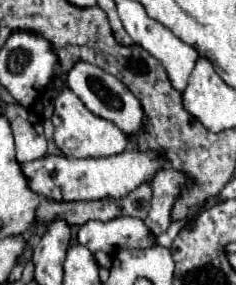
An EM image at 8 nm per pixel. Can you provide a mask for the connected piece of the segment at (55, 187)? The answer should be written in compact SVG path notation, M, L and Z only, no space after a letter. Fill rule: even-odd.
M127 148L121 154L107 156L107 158L67 158L67 156L45 156L33 162L23 164L23 172L29 178L31 190L39 192L41 196L49 196L53 200L101 200L103 196L125 196L127 192L135 190L139 184L149 182L151 176L163 166L163 160L159 154L151 150L139 150Z

